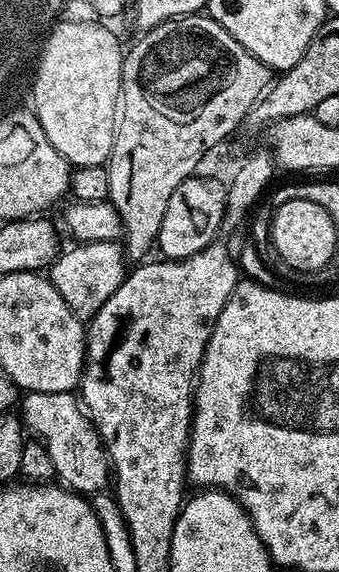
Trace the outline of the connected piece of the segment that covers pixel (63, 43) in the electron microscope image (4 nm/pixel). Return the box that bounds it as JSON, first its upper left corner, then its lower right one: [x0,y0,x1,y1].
[31,20,123,167]

